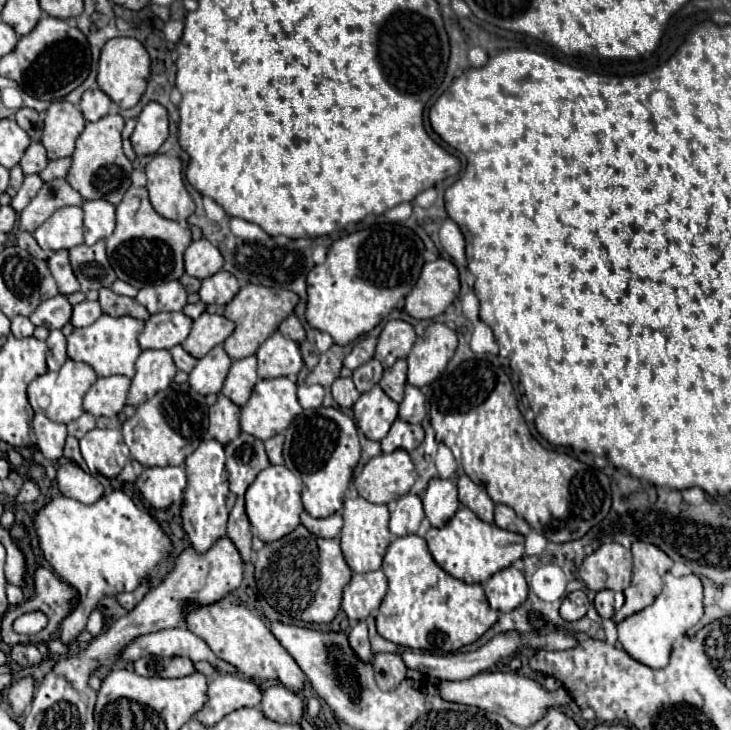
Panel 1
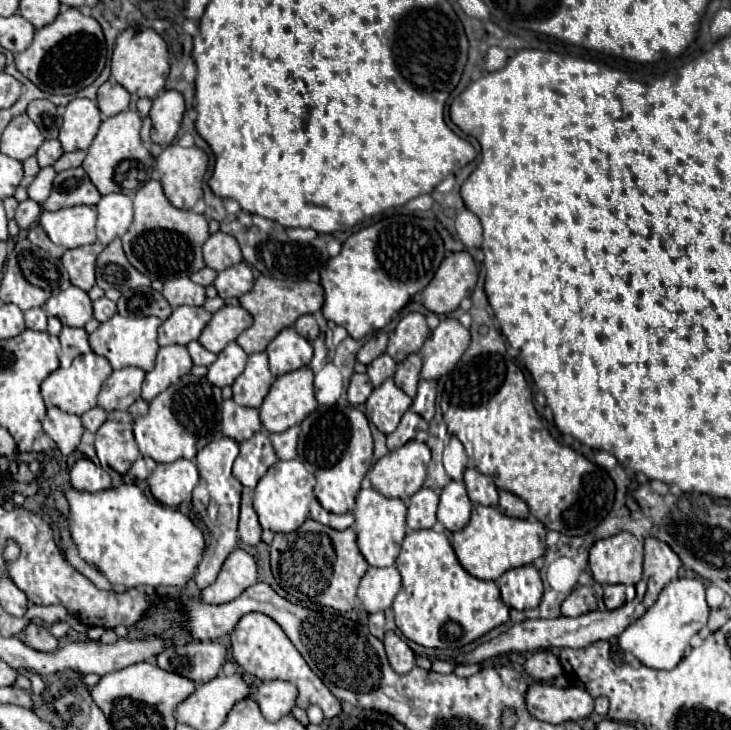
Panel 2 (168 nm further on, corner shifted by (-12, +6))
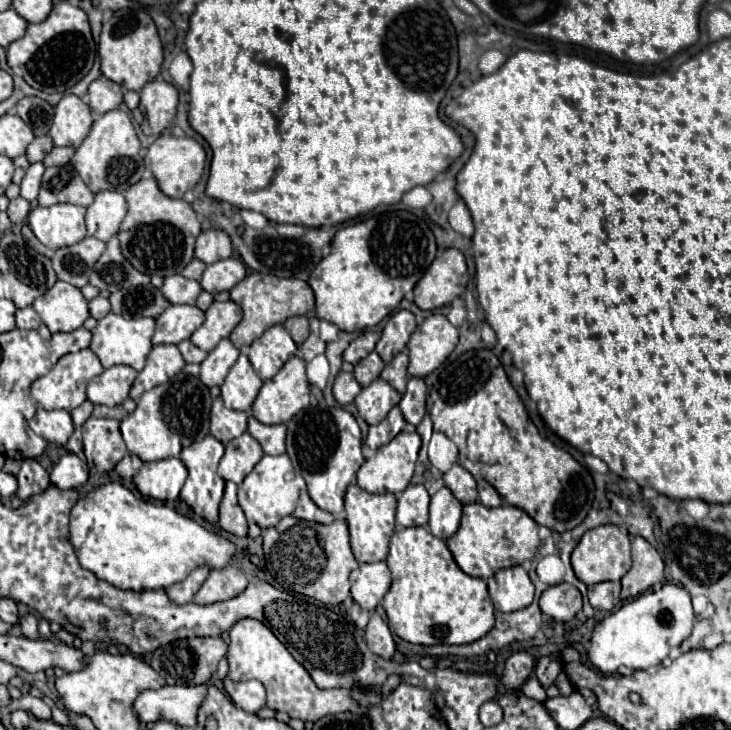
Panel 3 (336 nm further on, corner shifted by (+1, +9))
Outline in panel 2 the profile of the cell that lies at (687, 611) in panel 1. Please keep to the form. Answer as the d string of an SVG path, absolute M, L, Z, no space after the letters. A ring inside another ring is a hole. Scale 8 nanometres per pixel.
M677 579L669 583L661 593L655 605L651 605L645 615L633 621L617 641L619 651L633 653L637 661L651 669L673 669L681 659L693 635L697 635L709 617L709 605L705 601L705 585L699 579Z

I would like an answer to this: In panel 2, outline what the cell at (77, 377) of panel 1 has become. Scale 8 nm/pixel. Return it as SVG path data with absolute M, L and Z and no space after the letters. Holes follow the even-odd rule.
M87 353L87 355L77 357L69 369L57 369L41 383L41 393L43 393L45 405L59 407L65 413L83 415L85 411L89 411L97 405L97 395L101 391L101 385L107 381L111 371L113 369L111 369L109 361L97 353Z

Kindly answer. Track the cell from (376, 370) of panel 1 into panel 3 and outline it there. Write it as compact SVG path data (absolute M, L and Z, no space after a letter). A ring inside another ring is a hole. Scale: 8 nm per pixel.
M372 352L372 354L368 354L364 360L360 360L360 362L354 366L354 376L356 376L358 384L368 386L374 378L380 376L382 368L384 368L382 358L380 358L376 352Z

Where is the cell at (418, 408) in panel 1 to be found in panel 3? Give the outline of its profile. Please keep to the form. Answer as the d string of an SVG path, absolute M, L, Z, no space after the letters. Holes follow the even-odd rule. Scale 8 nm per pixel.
M408 378L408 390L400 400L400 410L406 422L418 426L426 414L426 384L422 378Z

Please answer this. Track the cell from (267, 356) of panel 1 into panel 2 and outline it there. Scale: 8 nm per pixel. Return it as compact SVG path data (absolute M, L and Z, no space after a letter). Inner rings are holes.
M287 327L267 345L267 355L271 373L279 377L303 365L309 365L313 357L313 347L293 327Z

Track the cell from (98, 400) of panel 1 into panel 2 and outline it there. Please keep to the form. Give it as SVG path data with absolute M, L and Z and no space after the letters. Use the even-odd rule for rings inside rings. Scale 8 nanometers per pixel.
M125 367L113 371L111 377L101 387L97 405L103 407L105 411L127 409L131 403L139 399L143 379L145 379L145 371L139 367Z

